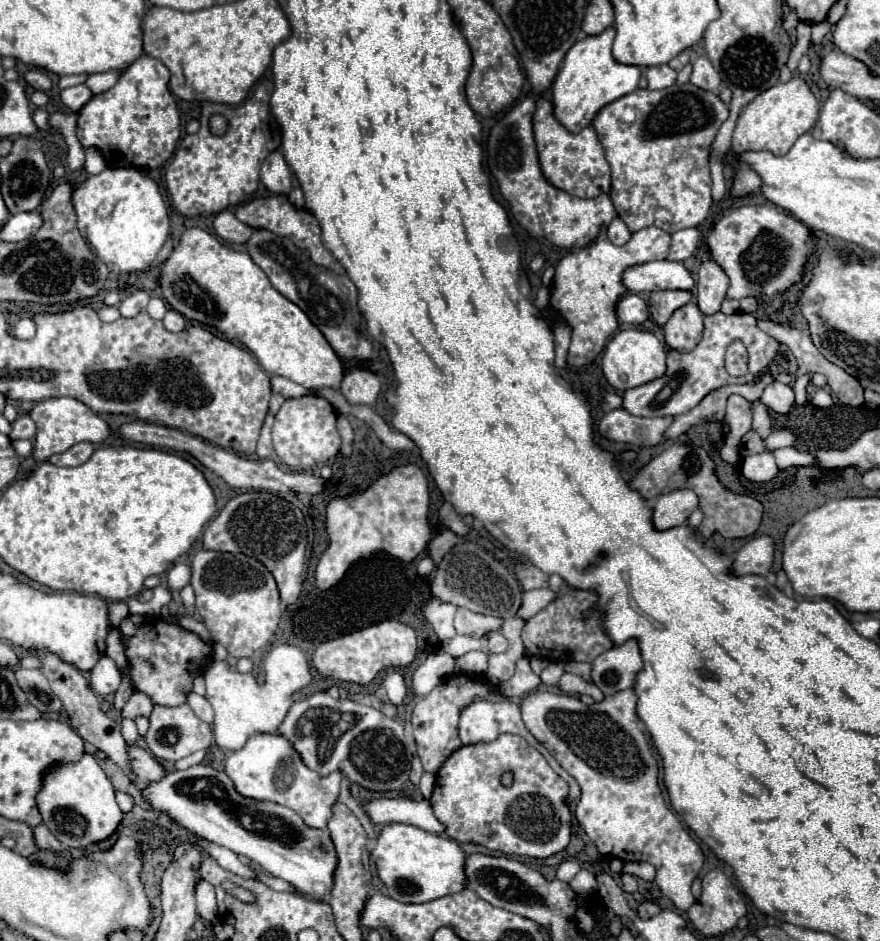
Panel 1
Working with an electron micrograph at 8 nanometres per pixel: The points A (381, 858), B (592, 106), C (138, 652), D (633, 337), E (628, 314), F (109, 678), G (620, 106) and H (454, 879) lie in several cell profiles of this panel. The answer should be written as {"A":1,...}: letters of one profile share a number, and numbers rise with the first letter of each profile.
{"A":1,"B":2,"C":3,"D":4,"E":5,"F":6,"G":7,"H":1}

